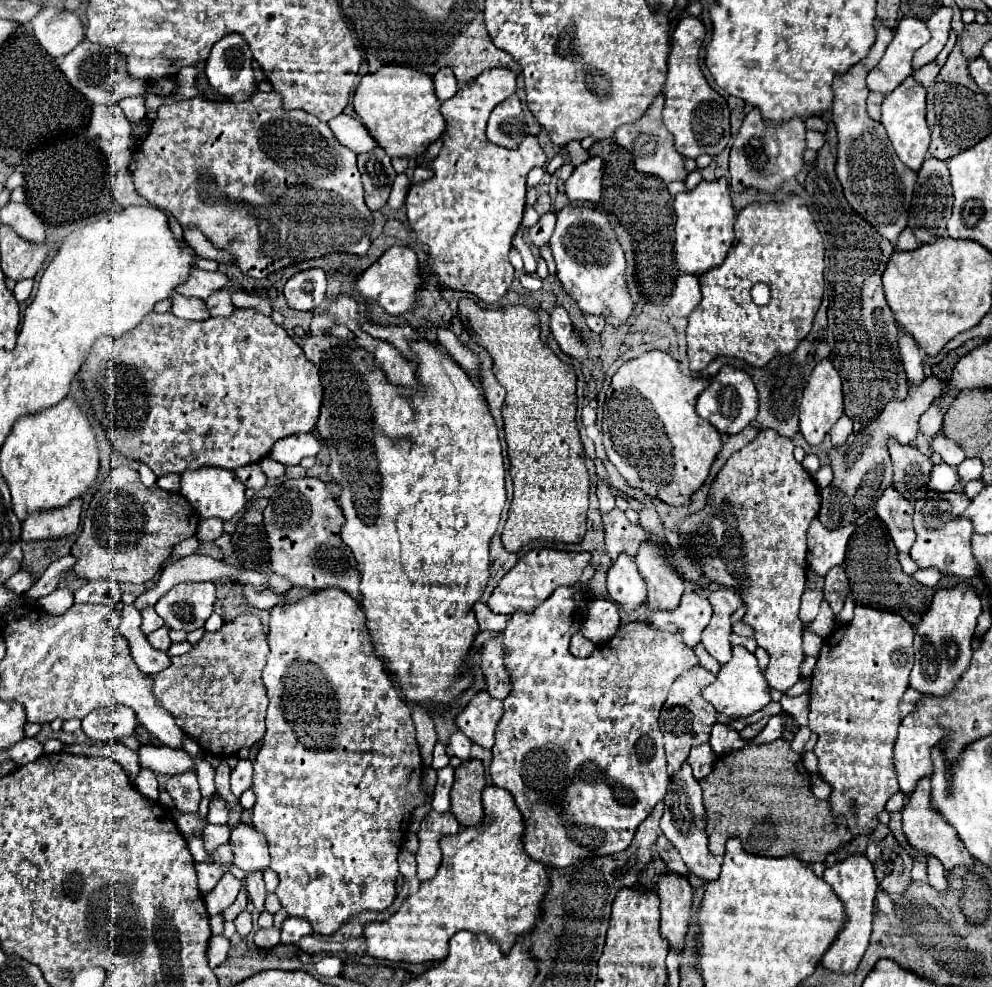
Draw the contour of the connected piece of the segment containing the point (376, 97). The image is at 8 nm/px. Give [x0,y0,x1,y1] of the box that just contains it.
[354,64,446,158]

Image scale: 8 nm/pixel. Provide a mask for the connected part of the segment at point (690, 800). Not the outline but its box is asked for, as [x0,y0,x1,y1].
[660,762,720,880]

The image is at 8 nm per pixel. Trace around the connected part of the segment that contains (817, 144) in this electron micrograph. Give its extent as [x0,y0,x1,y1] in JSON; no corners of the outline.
[806,130,824,151]

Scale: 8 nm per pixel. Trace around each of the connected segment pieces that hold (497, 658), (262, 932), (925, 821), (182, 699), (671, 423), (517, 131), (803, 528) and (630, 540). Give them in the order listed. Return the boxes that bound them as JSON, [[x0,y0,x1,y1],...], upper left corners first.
[[480,640,512,700],[254,928,280,948],[902,778,974,870],[152,614,268,758],[602,350,722,506],[488,96,526,148],[678,430,820,692],[602,508,644,560]]

